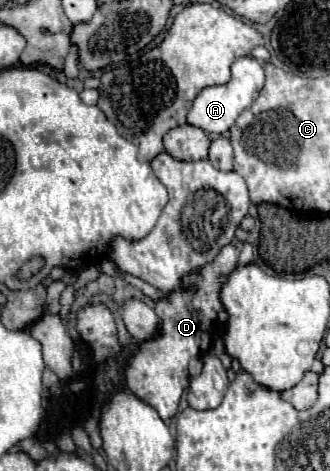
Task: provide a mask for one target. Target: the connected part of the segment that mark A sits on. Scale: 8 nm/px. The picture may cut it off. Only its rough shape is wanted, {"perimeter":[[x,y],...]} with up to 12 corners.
{"perimeter":[[232,64],[228,84],[196,96],[188,124],[224,134],[258,98],[264,68]]}

